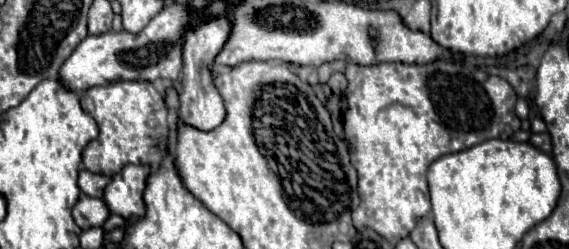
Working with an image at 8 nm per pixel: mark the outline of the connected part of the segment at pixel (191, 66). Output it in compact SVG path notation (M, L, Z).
M218 18L214 22L206 22L196 30L186 32L184 42L184 82L180 92L180 120L184 124L192 124L200 130L212 130L224 120L224 104L216 88L212 86L212 74L208 70L208 64L214 60L214 56L224 46L226 38L230 34L230 20Z

